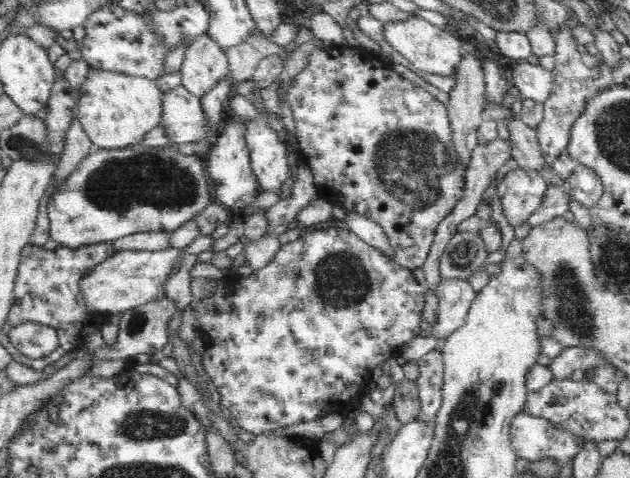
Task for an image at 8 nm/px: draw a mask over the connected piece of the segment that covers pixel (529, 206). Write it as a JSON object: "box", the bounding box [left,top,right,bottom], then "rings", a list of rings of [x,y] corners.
{"box":[497,168,547,226],"rings":[[[517,168],[503,176],[497,185],[504,216],[511,226],[528,222],[528,218],[542,203],[547,183],[537,171]]]}

